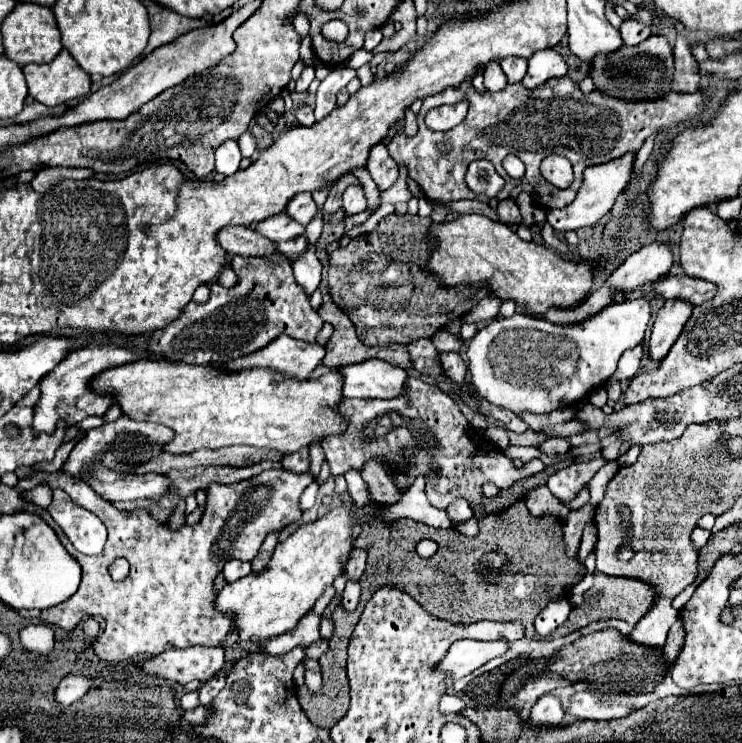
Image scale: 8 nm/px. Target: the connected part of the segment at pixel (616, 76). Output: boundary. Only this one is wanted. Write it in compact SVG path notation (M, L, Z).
M651 35L645 43L637 47L623 45L617 53L609 53L609 57L595 57L589 69L589 77L595 87L609 97L625 99L625 101L657 101L665 93L671 93L673 81L673 47L661 35Z

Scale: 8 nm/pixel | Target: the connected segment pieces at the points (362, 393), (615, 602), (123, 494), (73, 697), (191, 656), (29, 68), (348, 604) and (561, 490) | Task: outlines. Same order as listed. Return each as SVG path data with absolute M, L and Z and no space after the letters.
M369 359L357 365L345 365L339 371L343 375L343 399L393 399L403 393L407 381L405 369L379 359Z
M595 573L593 575L595 579L595 585L585 591L585 599L589 599L591 595L595 595L597 591L603 591L603 597L591 605L591 607L583 607L583 609L577 609L577 611L571 611L569 619L565 621L565 625L561 625L559 629L555 629L549 637L563 637L563 635L569 635L593 621L601 621L601 619L623 619L627 623L637 623L641 621L641 617L645 617L645 613L649 613L649 609L653 607L653 601L655 601L655 593L657 589L651 589L651 585L645 585L643 581L637 581L637 579L629 579L629 577L611 577L611 575L605 575L603 573Z
M99 463L89 471L85 483L91 485L93 491L105 501L137 501L137 499L159 501L173 485L171 477L165 473L123 477L115 471L101 469Z
M69 673L57 687L55 699L61 705L71 705L73 701L79 701L93 685L95 677L89 677L85 673Z
M193 645L189 649L167 649L165 653L145 661L141 665L141 671L149 675L163 675L175 683L185 685L193 679L209 681L221 671L223 663L223 647Z
M61 51L51 63L29 63L23 67L29 95L43 105L59 105L89 95L91 77L73 61L69 51Z
M347 581L344 592L342 594L342 605L351 612L354 611L359 603L361 587L358 582Z
M603 457L575 461L569 467L553 473L547 481L547 487L557 499L573 501L577 497L577 493L583 489L583 485L593 479L593 475L599 471L601 465L603 465Z

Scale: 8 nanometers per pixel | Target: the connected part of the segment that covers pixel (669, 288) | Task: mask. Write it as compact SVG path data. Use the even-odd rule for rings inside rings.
M667 275L667 277L659 277L657 281L649 283L651 289L655 291L657 297L663 297L665 301L669 299L681 299L687 301L691 305L701 305L705 301L711 301L717 293L717 287L703 281L703 279L693 279L693 277L675 277L675 275Z

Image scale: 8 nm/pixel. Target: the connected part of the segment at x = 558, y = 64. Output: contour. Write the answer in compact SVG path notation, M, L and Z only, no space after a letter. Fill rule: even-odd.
M541 49L533 53L533 57L529 59L529 69L521 85L525 85L527 89L537 89L545 81L565 75L567 75L567 63L563 61L563 57L553 49Z

